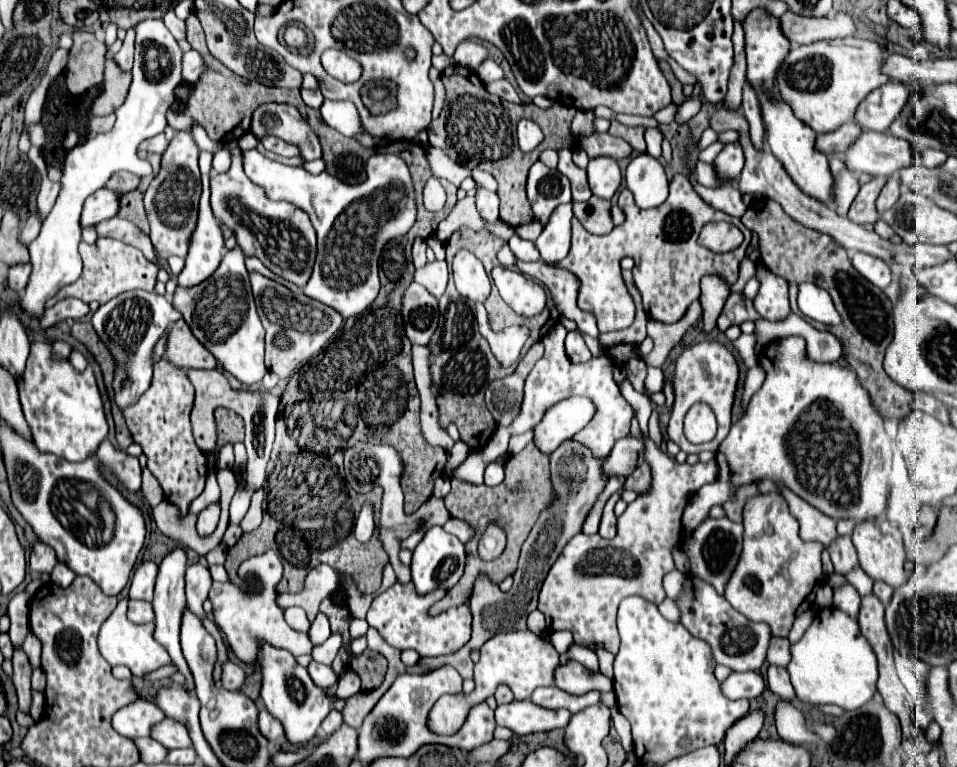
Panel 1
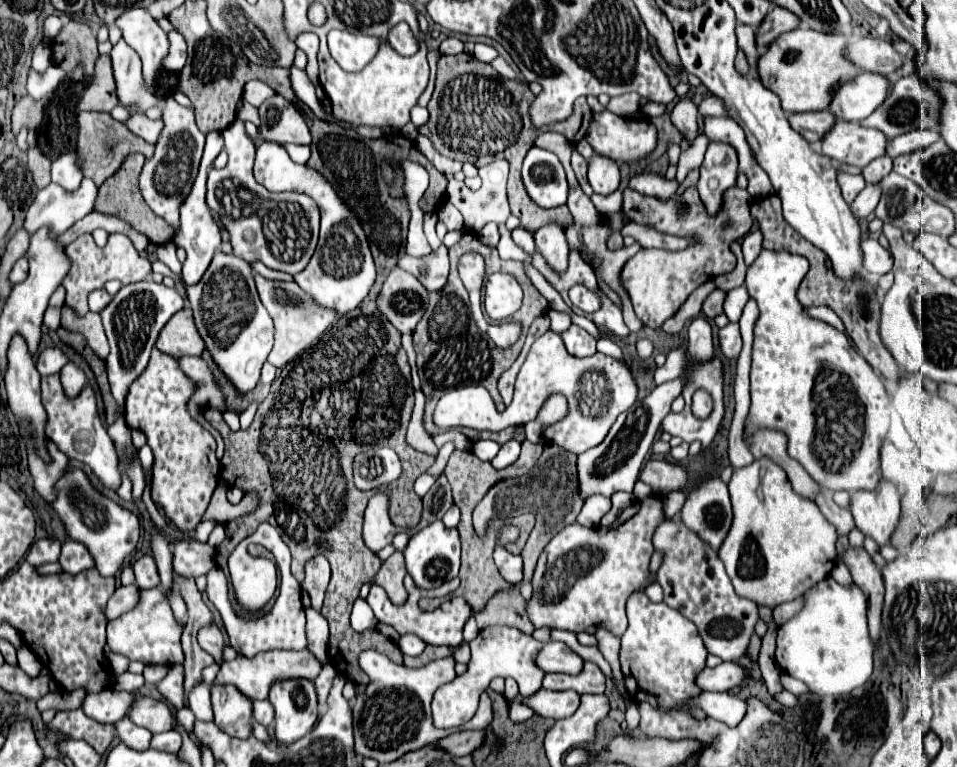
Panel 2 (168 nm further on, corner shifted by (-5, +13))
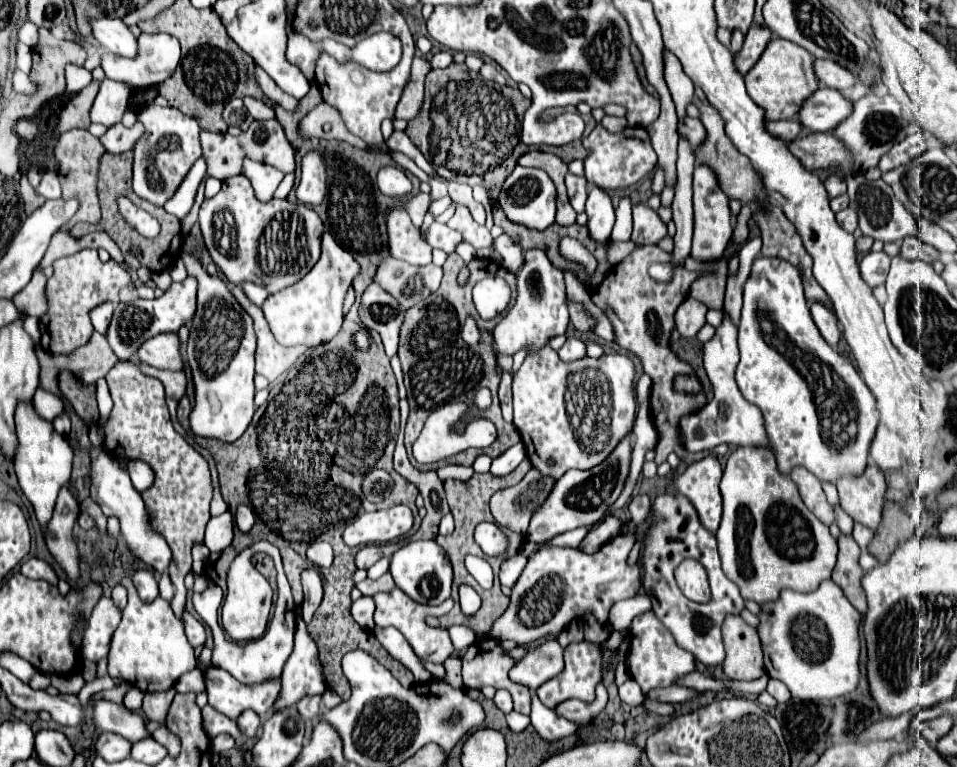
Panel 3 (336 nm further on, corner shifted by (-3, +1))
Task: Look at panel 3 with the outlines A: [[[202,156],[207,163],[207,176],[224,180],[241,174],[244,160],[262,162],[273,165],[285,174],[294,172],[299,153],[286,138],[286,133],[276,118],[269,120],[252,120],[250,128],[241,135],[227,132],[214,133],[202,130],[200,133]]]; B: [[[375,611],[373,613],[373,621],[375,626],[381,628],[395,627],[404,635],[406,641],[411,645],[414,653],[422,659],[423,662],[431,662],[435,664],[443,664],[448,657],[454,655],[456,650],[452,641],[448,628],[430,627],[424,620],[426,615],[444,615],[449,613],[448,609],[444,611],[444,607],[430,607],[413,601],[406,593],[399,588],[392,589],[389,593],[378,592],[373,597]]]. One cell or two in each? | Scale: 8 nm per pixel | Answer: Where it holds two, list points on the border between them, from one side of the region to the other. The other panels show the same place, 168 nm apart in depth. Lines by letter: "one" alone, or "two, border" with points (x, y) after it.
A: one
B: one

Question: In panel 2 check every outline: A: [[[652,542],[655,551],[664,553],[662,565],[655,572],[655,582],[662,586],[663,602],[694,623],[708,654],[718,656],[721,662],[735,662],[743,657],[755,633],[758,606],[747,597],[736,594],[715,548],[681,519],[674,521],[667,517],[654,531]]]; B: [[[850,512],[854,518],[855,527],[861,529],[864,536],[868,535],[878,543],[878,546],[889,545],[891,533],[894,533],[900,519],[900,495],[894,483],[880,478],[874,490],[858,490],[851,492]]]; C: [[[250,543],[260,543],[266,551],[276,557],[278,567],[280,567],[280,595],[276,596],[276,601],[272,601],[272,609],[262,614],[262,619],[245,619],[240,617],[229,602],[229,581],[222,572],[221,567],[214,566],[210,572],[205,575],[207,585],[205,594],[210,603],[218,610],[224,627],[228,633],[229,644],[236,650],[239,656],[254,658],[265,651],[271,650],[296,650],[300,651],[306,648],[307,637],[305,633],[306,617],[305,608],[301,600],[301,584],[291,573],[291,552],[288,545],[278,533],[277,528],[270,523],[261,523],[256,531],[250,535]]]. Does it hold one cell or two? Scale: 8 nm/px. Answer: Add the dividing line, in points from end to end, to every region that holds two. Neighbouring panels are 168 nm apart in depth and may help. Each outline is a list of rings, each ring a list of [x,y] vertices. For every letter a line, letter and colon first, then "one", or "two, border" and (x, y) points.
A: one
B: one
C: one

